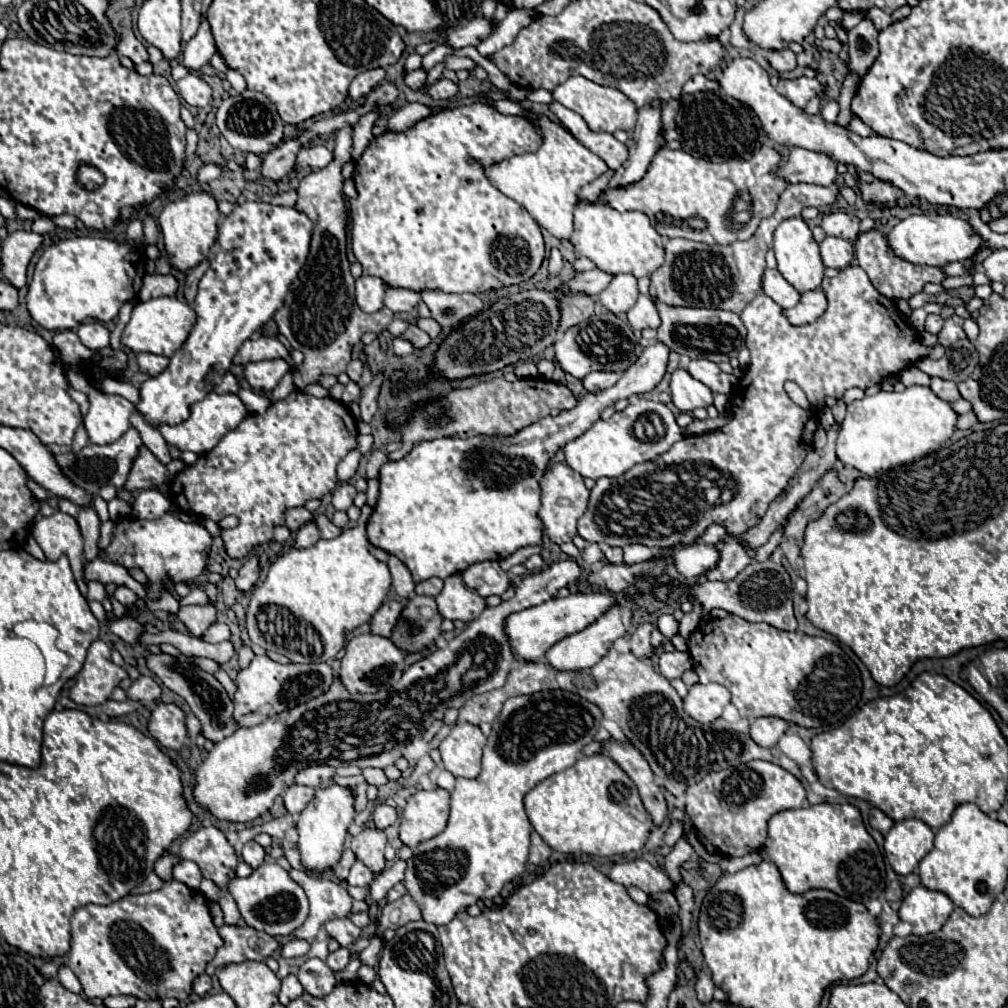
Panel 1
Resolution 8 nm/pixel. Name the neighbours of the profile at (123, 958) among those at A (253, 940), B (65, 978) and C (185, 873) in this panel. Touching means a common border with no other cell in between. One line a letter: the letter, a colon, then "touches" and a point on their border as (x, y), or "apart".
A: touches (217, 949)
B: touches (75, 975)
C: touches (185, 885)

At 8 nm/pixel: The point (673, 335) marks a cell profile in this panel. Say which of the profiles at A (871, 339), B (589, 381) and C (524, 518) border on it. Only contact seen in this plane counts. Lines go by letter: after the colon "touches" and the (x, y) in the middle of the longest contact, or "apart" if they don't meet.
A: touches (745, 329)
B: apart
C: touches (663, 344)

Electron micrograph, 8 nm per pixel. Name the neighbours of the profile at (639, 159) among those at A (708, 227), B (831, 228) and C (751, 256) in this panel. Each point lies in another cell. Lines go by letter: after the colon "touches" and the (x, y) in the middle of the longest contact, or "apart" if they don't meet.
A: touches (641, 177)
B: apart
C: apart

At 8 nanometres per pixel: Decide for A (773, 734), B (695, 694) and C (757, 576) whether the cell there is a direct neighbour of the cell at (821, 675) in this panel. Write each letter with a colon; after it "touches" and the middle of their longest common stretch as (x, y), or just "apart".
A: touches (776, 716)
B: touches (716, 682)
C: touches (763, 622)

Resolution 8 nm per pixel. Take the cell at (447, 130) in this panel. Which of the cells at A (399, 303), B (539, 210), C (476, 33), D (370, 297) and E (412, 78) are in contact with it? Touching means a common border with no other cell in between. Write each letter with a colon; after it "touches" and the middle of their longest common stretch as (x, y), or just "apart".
A: touches (405, 288)
B: touches (512, 156)
C: apart
D: touches (378, 277)
E: apart

